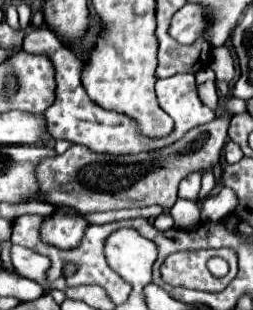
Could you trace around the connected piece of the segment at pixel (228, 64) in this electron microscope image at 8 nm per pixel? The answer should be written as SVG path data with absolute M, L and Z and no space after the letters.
M225 46L213 48L211 60L209 60L209 68L215 72L217 80L223 80L223 82L231 82L233 76L235 76L233 56L231 56L231 52Z

